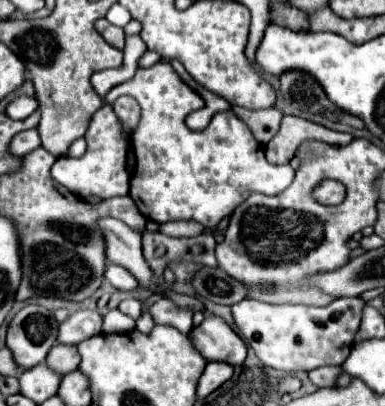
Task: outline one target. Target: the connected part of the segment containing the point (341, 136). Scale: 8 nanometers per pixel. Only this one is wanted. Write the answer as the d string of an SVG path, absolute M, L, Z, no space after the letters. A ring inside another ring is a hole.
M284 116L278 134L266 144L266 160L270 164L288 164L296 148L306 140L320 140L332 146L344 146L352 140L352 134L336 132L298 116Z

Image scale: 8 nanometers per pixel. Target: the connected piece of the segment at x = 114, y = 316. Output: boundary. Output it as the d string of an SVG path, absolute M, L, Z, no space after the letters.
M110 310L104 316L104 332L106 334L116 334L116 332L128 332L134 328L134 320L126 314L122 314L120 310Z

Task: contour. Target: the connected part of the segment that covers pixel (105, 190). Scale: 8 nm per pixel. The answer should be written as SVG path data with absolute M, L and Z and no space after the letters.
M110 104L102 106L94 114L90 128L86 132L86 142L88 142L86 154L80 158L70 158L70 156L58 158L50 170L52 178L80 198L86 198L92 194L100 198L128 196L130 174L126 172L126 142L122 134L124 134L122 124L112 112L112 106Z

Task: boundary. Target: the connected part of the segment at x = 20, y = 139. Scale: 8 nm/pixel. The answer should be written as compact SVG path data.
M32 128L32 130L24 130L24 132L16 134L10 150L14 152L14 156L26 156L28 152L32 152L40 146L42 146L42 140L38 136L38 128Z

